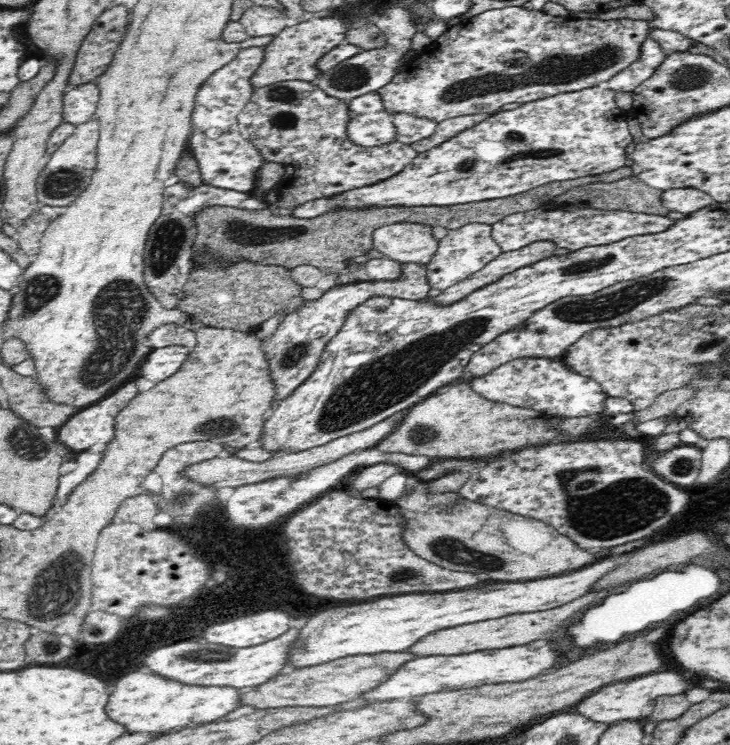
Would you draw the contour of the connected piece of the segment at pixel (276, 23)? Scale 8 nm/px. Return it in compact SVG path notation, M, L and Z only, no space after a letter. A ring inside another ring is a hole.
M252 5L240 20L249 36L276 36L286 28L286 16L274 7Z

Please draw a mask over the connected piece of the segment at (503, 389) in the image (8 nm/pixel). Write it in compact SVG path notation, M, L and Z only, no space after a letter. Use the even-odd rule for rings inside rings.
M520 358L508 362L502 367L496 368L496 370L492 370L492 372L488 372L482 378L468 381L468 384L476 393L488 400L503 402L512 406L526 407L545 416L561 416L562 418L604 413L603 402L605 398L609 397L595 380L570 370L563 362L544 358Z

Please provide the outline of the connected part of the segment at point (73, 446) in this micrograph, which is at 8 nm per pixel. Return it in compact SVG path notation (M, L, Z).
M128 380L118 387L112 396L104 397L93 405L82 408L74 413L67 422L56 430L56 439L69 450L86 451L94 444L108 444L115 435L116 415L138 394L134 380Z

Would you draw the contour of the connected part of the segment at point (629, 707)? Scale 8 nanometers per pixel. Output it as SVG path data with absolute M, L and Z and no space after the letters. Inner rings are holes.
M658 672L658 674L650 674L650 676L642 676L638 680L628 680L626 682L618 681L603 686L592 696L588 696L581 700L572 711L580 713L585 717L599 723L618 723L624 720L650 720L646 716L652 714L654 710L654 702L658 697L676 696L676 694L684 694L688 688L692 688L694 684L690 684L688 680L684 680L680 674L676 672Z

